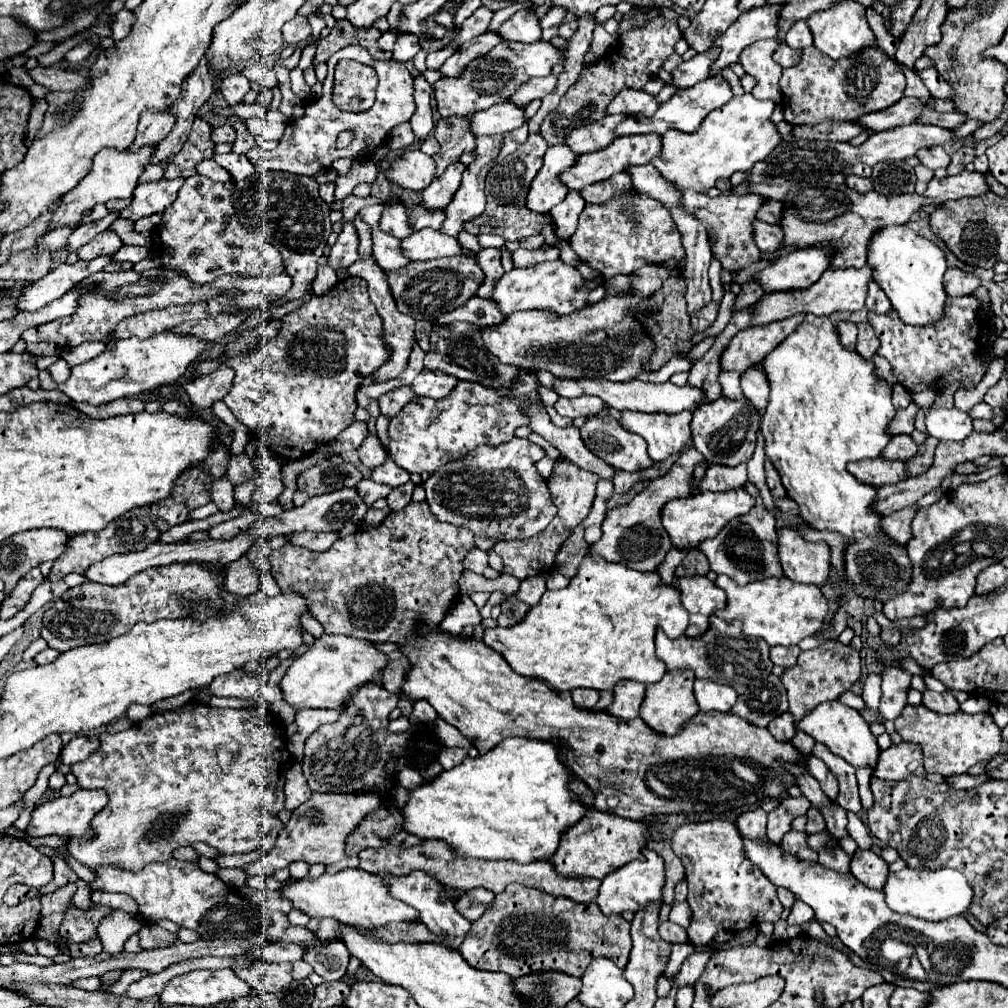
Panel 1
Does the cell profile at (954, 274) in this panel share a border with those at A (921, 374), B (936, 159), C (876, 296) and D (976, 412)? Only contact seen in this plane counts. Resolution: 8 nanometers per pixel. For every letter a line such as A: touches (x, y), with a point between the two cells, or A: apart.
A: touches (960, 296)
B: apart
C: apart
D: apart

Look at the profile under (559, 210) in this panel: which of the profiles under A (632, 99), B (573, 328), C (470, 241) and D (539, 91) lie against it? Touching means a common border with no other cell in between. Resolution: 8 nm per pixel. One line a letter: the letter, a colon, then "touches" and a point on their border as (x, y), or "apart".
A: apart
B: apart
C: apart
D: apart

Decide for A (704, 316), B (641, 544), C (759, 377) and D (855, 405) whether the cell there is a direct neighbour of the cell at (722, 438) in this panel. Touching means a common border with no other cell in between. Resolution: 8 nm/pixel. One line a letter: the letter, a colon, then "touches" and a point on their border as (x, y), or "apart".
A: apart
B: touches (699, 452)
C: touches (753, 404)
D: touches (760, 421)

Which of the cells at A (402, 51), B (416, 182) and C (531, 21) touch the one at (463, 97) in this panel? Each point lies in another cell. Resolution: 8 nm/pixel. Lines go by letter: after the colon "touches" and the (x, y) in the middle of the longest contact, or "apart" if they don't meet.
A: apart
B: apart
C: touches (520, 42)

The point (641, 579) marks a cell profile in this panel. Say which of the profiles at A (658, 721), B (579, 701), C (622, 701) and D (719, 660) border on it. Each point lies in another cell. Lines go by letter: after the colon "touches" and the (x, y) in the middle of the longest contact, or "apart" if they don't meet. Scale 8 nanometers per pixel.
A: touches (657, 681)
B: touches (586, 688)
C: touches (628, 679)
D: touches (654, 644)

